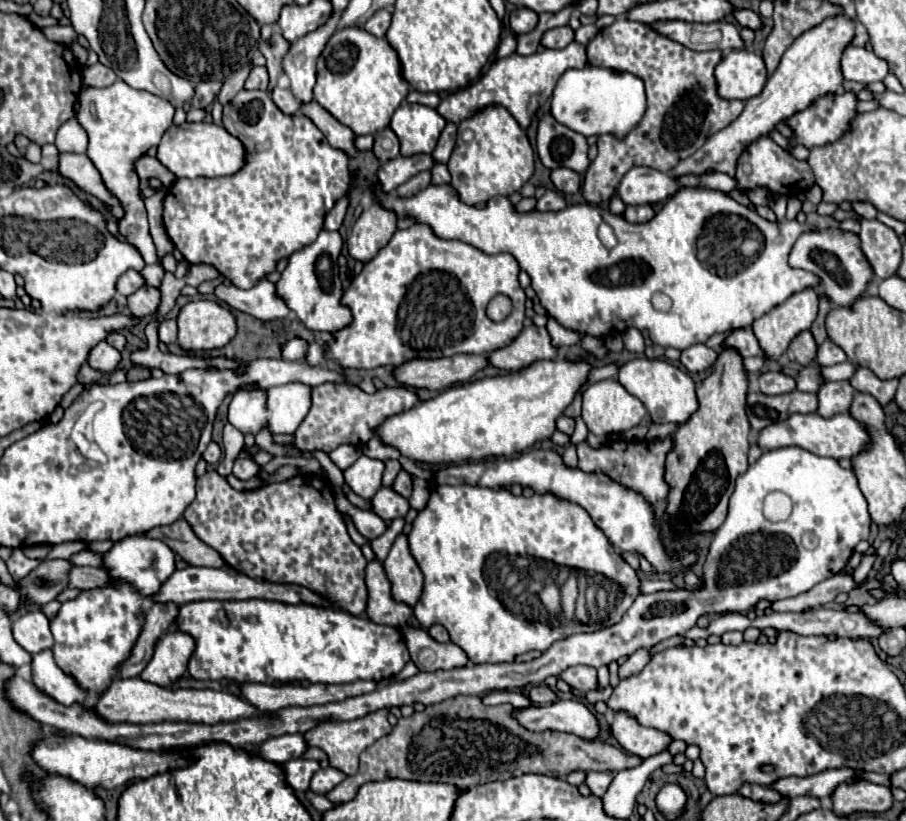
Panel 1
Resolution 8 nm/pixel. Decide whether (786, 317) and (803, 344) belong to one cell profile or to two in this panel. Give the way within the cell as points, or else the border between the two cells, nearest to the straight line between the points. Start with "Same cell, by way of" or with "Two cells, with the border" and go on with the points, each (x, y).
Two cells, with the border (784, 358), (793, 338), (796, 338), (805, 330), (810, 330)

